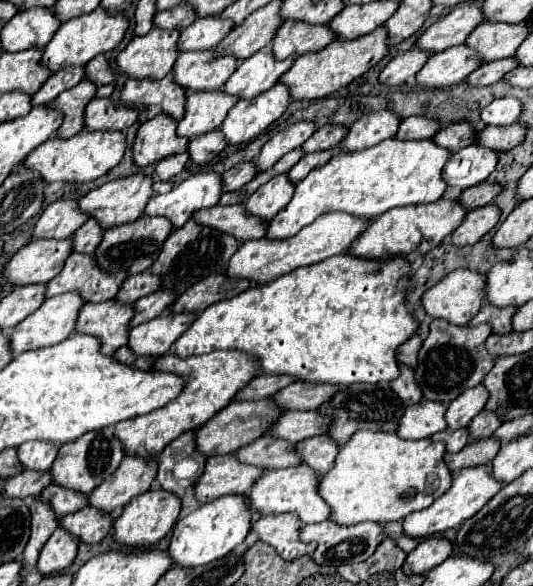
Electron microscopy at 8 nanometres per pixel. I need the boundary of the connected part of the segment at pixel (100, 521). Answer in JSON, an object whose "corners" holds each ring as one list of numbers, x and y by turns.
{"corners":[[83,508,75,514,69,514,61,520,61,526,67,528,71,534,75,534,81,542,87,544,95,544,99,540,103,540,111,528,113,528,113,516,105,514,103,510,97,508]]}

